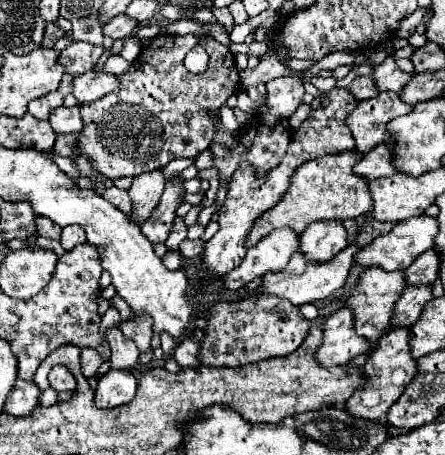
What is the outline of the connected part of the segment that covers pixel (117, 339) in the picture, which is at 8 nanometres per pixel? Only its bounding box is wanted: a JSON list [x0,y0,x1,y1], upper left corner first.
[107,327,137,371]

